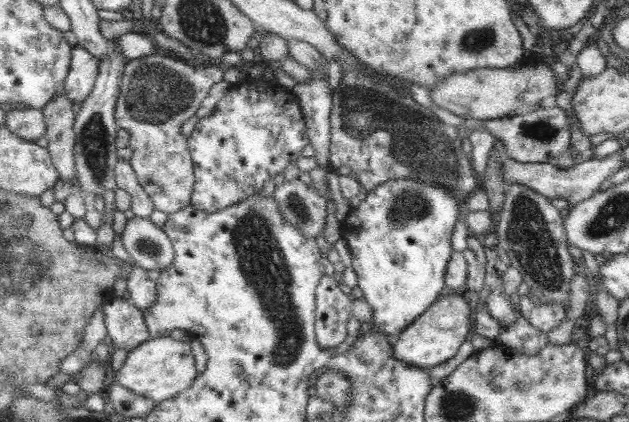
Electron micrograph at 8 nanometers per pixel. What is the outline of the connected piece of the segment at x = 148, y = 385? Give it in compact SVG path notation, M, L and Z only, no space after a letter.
M171 337L155 338L129 353L124 366L116 373L115 382L160 403L183 394L195 383L198 374L190 342Z

